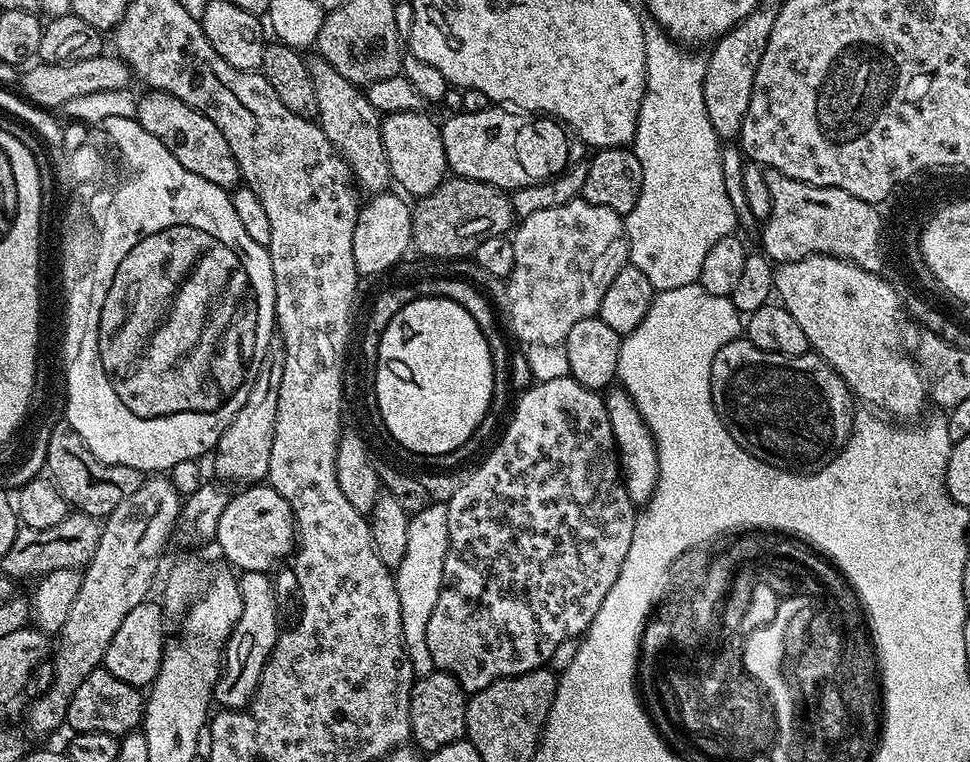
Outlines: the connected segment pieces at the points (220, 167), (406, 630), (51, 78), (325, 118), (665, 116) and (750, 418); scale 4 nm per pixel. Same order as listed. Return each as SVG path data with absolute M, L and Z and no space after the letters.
M155 90L145 91L145 96L141 95L137 102L136 120L149 134L154 134L190 174L198 174L198 178L206 178L206 182L214 182L214 186L219 188L235 189L241 183L240 167L230 150L230 142L222 138L222 130L206 118L198 110L186 106L174 94L157 92Z
M429 502L420 512L411 513L408 521L410 539L406 542L406 558L402 558L399 568L395 569L396 589L402 606L402 634L408 657L417 677L430 674L434 670L430 650L426 646L426 625L430 614L438 606L440 587L444 585L442 566L448 549L448 505Z
M101 54L94 58L86 58L82 62L70 62L69 64L36 62L28 70L29 72L25 76L23 73L22 76L23 95L38 107L49 110L60 110L66 102L70 102L74 98L85 97L86 94L118 90L119 88L127 89L134 80L128 63L115 54Z
M316 54L308 60L310 78L314 82L314 94L318 98L318 123L330 138L337 152L353 169L359 170L363 164L373 164L383 169L387 165L386 150L382 146L382 130L380 129L381 113L370 106L367 95L357 85L352 84L330 62Z
M659 24L644 25L646 40L646 90L636 123L634 151L642 166L644 181L636 205L624 216L624 233L628 236L628 258L635 268L650 278L653 289L665 292L699 281L702 261L718 238L737 231L738 225L722 170L722 141L706 114L702 94L707 59L687 52Z
M746 338L731 340L718 350L718 354L714 354L714 362L710 366L710 386L714 406L734 442L738 442L742 450L754 454L754 458L775 468L805 474L816 472L826 467L844 449L844 443L852 432L854 397L844 379L811 350L800 356L770 354L766 350L758 350L758 346Z

